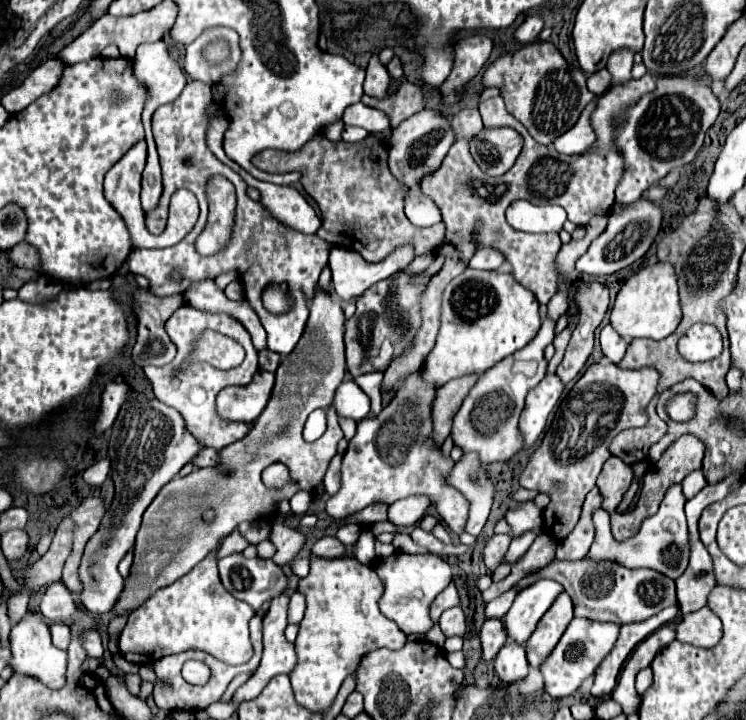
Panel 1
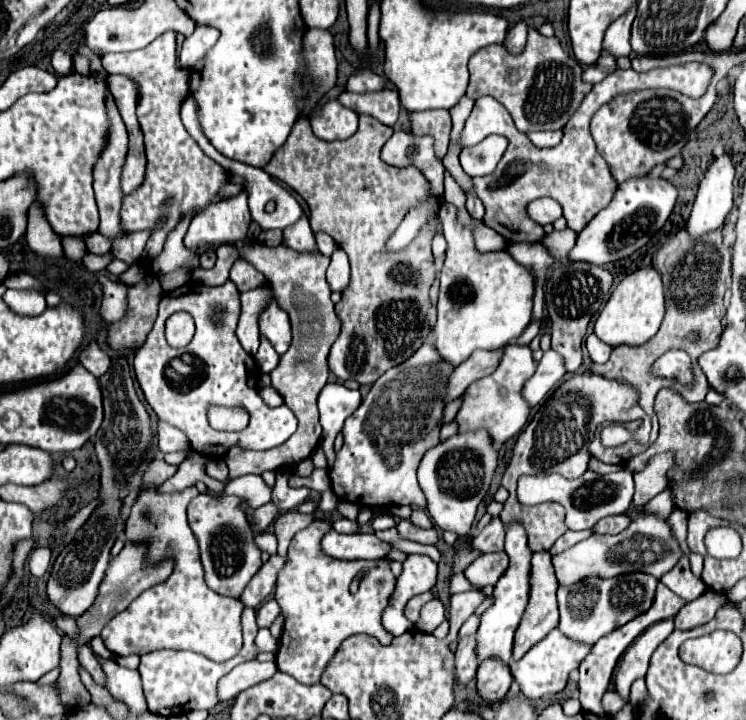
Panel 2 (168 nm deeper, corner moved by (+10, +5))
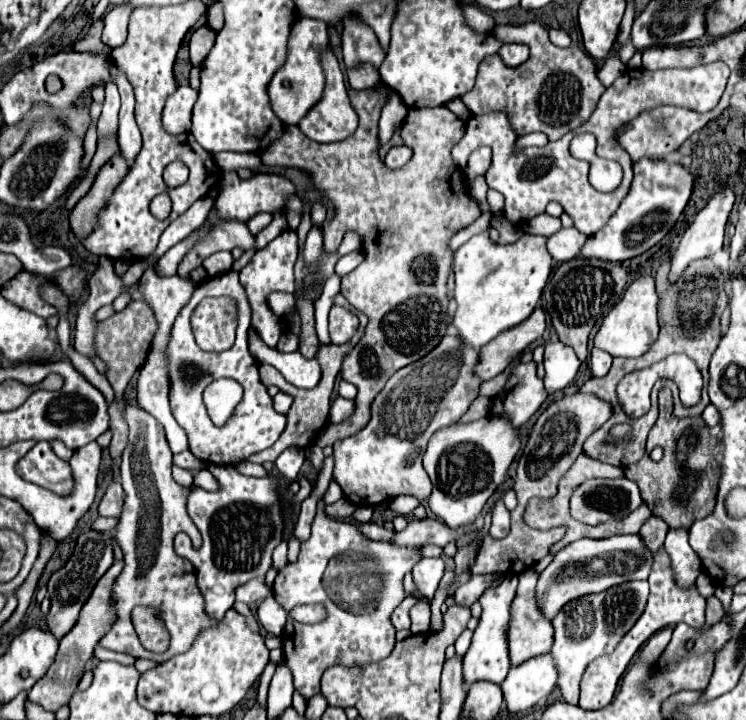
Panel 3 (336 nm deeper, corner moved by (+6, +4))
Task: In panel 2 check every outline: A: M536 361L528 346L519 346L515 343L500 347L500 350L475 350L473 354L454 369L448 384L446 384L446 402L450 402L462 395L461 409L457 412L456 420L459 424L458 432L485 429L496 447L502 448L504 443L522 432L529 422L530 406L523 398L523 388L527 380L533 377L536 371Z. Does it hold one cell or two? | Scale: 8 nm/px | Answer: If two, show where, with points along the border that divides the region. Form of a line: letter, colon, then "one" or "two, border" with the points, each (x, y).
A: two, border (504, 348), (496, 368), (489, 374), (475, 380), (464, 391), (463, 396)

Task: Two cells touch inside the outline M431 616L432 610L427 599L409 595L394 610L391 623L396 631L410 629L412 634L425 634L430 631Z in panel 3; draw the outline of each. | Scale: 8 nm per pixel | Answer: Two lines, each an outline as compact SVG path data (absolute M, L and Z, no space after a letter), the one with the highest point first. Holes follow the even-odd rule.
M409 595L401 601L399 606L397 606L397 609L394 610L393 615L391 616L391 623L393 624L393 627L396 628L396 631L410 629L410 611L412 611L415 604L420 602L420 599L421 597L419 596Z
M420 599L420 602L413 606L410 611L411 625L410 630L412 634L425 634L430 631L430 619L432 610L430 609L430 602L427 599Z

